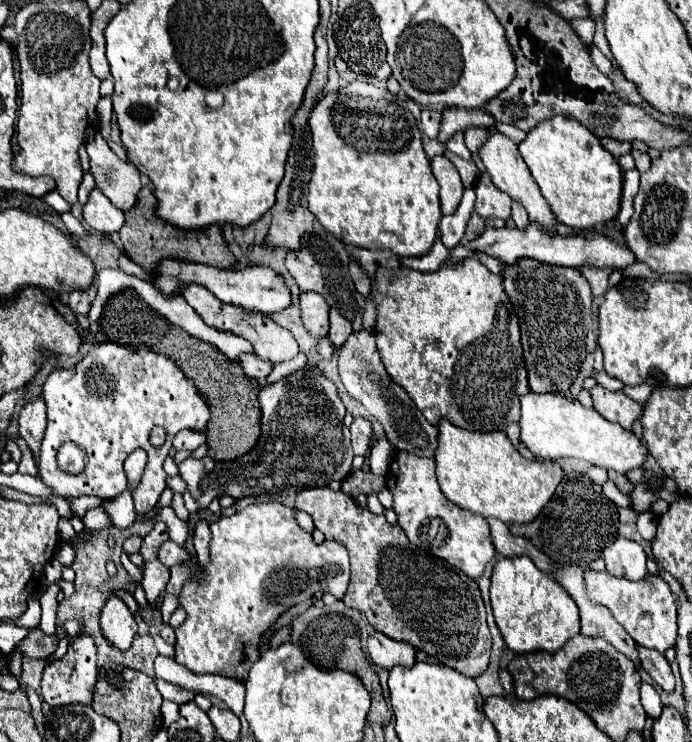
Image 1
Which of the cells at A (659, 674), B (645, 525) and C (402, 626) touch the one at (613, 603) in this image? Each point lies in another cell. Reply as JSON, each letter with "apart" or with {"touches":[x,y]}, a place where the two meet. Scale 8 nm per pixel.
{"A":{"touches":[650,649]},"B":"apart","C":"apart"}

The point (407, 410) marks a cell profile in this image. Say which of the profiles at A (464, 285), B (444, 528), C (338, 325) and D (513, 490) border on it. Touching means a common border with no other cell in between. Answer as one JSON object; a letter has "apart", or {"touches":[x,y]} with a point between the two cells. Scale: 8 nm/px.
{"A":{"touches":[398,384]},"B":{"touches":[414,454]},"C":{"touches":[345,341]},"D":{"touches":[437,442]}}

